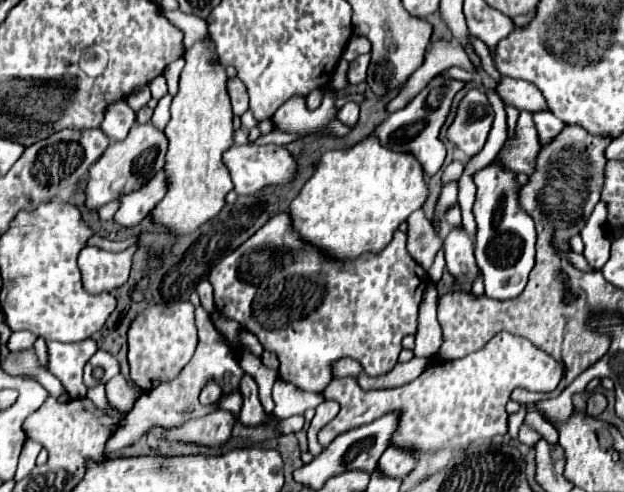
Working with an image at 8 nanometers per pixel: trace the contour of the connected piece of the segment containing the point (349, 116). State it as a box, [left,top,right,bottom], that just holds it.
[337,102,359,128]

